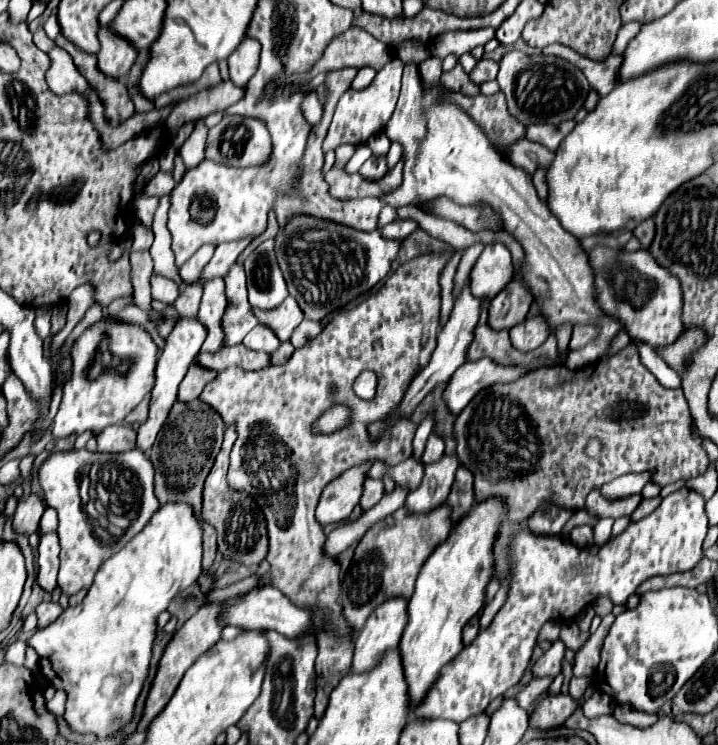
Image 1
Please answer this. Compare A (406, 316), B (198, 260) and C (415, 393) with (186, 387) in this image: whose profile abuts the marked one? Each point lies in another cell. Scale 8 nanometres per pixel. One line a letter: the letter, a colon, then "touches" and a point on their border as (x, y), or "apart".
A: touches (205, 386)
B: apart
C: apart

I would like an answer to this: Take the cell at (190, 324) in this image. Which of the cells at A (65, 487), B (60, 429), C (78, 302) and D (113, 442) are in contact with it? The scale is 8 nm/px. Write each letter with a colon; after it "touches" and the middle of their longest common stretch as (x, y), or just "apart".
A: touches (141, 450)
B: touches (154, 376)
C: apart
D: touches (136, 437)

